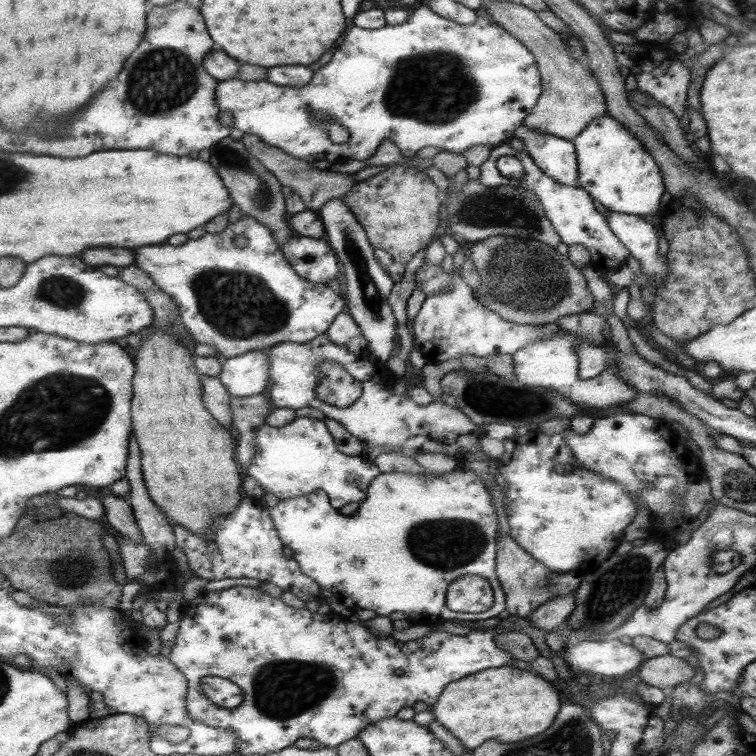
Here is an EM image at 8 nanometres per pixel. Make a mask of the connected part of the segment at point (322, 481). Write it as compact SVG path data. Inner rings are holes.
M298 417L293 423L285 427L276 428L269 423L257 432L257 439L261 452L254 458L252 466L247 469L247 474L258 479L264 488L282 499L293 499L313 492L326 491L331 496L333 505L337 509L354 502L363 503L369 498L371 486L383 472L375 462L360 456L352 456L338 449L336 437L332 434L328 424L319 419Z

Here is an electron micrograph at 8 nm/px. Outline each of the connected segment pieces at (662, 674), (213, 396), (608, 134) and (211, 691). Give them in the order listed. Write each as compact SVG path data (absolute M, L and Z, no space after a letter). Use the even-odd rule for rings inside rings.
M670 653L646 659L641 665L638 677L642 682L664 691L688 683L695 676L695 668Z
M202 374L202 383L205 384L205 403L210 412L213 412L222 424L226 424L226 428L234 427L234 409L232 409L234 395L220 377Z
M608 113L590 121L572 140L577 154L577 187L609 212L633 215L662 214L667 194L658 163L644 143Z
M206 676L202 680L202 688L204 688L206 696L225 709L235 710L236 707L245 704L245 690L232 680L217 676Z

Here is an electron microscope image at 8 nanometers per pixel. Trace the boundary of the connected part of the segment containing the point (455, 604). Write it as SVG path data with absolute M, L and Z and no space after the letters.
M466 575L454 581L446 594L448 608L456 612L477 614L486 612L496 603L496 592L489 578Z

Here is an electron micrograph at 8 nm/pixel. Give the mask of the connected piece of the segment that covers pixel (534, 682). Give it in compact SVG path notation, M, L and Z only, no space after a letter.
M506 666L490 668L490 672L478 672L466 680L458 680L458 684L451 683L433 708L437 721L474 751L492 738L518 742L542 734L556 720L560 698L558 690L544 678L528 670Z

